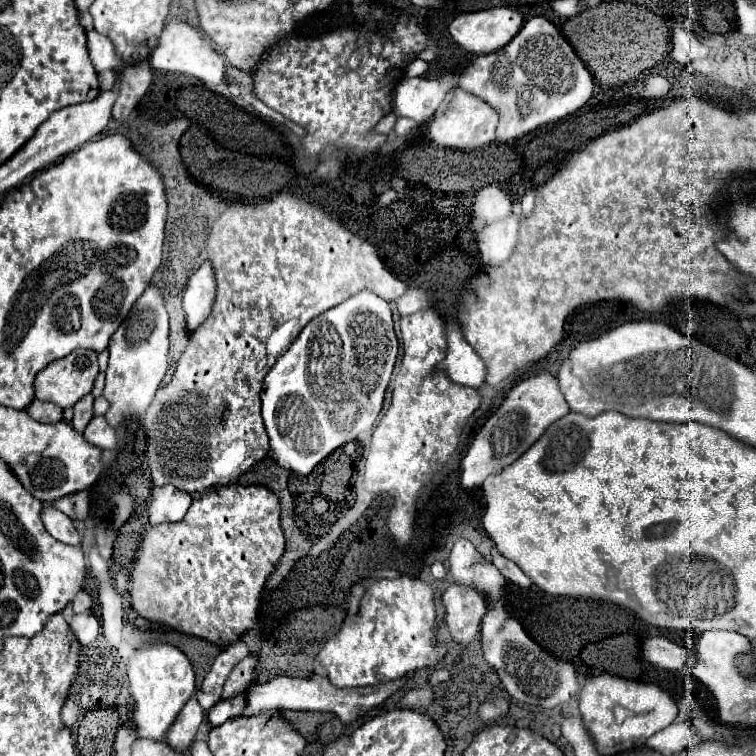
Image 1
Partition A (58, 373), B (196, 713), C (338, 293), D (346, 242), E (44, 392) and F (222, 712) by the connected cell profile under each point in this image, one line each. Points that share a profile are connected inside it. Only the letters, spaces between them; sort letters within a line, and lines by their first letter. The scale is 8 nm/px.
A E
B
C D
F

